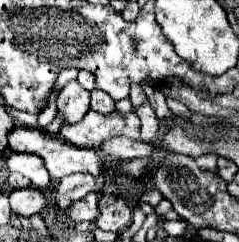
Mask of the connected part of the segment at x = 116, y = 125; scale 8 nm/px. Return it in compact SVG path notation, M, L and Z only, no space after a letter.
M89 110L79 122L63 124L59 130L59 138L79 146L79 148L99 148L111 136L127 136L139 138L139 118L135 112L119 114L99 114Z

